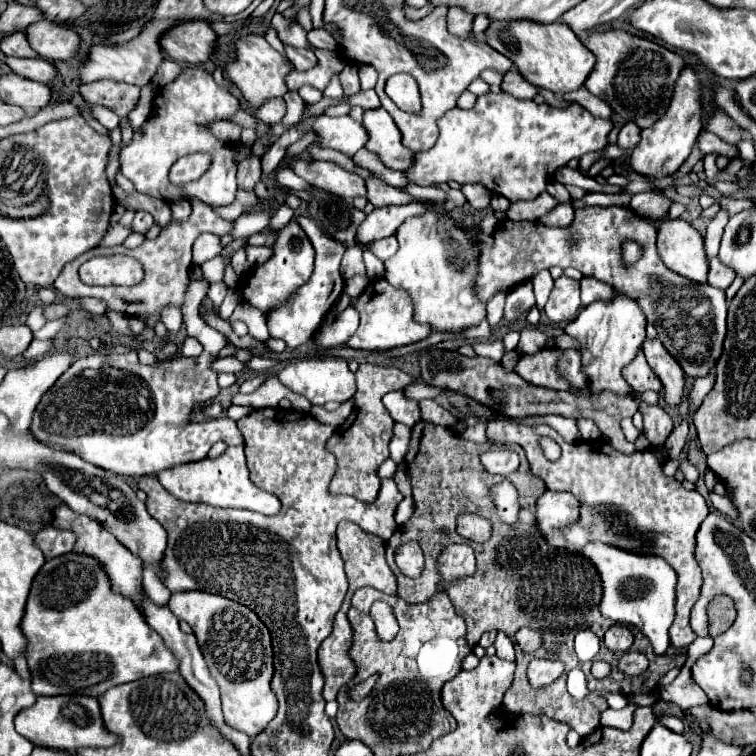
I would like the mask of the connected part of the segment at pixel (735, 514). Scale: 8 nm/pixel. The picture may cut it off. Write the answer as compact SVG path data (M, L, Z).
M714 492L710 493L709 498L713 508L728 516L733 523L739 520L739 512L731 503L730 498L720 496Z

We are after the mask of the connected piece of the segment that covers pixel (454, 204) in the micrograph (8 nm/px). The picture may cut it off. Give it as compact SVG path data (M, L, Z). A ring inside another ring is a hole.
M449 190L449 192L447 192L447 200L441 202L441 208L443 208L445 212L451 212L451 210L455 210L455 208L461 208L463 204L465 204L465 196L461 194L461 190Z

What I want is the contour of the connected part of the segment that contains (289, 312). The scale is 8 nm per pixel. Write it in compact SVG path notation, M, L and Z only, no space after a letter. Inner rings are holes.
M297 216L295 220L305 230L305 234L309 236L309 240L315 248L315 270L313 270L313 276L309 278L309 282L305 284L305 288L299 288L293 294L293 300L289 300L289 304L285 308L277 308L277 312L273 312L273 316L267 320L267 328L269 328L271 338L285 340L289 348L305 344L317 332L317 328L319 328L323 316L327 314L327 310L341 296L341 282L339 280L343 280L343 276L339 272L339 266L341 266L341 258L343 258L343 252L345 252L343 244L329 238L315 224L315 220L311 220L307 216Z

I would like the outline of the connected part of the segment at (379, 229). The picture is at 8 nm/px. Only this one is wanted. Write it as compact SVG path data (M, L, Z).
M409 202L409 204L401 204L401 206L383 206L383 208L375 208L371 214L367 214L367 218L363 220L361 228L357 230L357 240L361 244L369 244L387 236L393 236L397 232L397 228L411 216L421 216L425 214L429 208L425 208L423 202Z

